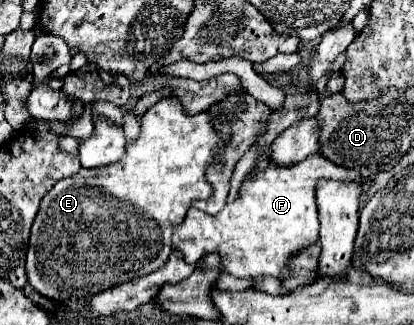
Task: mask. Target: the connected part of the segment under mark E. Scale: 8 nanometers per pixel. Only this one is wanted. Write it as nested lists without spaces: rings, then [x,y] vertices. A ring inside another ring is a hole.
[[[176,97],[154,103],[140,117],[140,135],[126,145],[122,161],[94,169],[80,169],[74,177],[58,181],[42,197],[28,243],[28,285],[42,297],[68,303],[160,269],[172,251],[172,229],[184,221],[190,203],[212,195],[212,185],[204,179],[204,169],[212,163],[218,147],[226,145],[226,141],[228,137],[222,137],[210,125],[208,113],[186,115]]]

